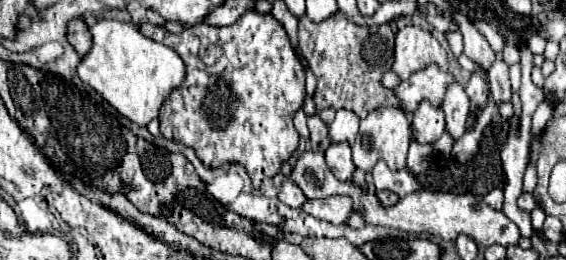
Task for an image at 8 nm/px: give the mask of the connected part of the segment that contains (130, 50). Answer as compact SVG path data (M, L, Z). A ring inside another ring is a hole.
M99 19L89 29L89 33L93 39L93 47L77 67L81 81L91 85L131 123L147 125L159 115L159 107L171 93L171 89L183 83L185 65L181 57L171 47L141 35L137 25L133 23Z

